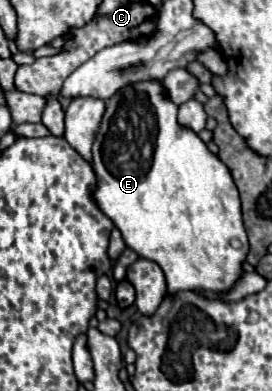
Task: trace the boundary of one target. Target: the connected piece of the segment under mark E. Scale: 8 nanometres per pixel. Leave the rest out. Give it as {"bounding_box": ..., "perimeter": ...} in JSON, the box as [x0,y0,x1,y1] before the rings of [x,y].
{"bounding_box":[93,80,249,294],"perimeter":[[[155,80],[153,82],[139,82],[139,84],[133,84],[129,88],[119,90],[113,98],[107,100],[107,110],[105,110],[101,128],[97,132],[95,144],[93,144],[93,170],[97,174],[97,190],[93,194],[97,206],[119,228],[125,244],[131,250],[135,250],[141,258],[153,260],[153,262],[157,262],[161,266],[161,270],[165,272],[165,278],[167,278],[167,292],[169,294],[179,292],[179,290],[227,294],[229,290],[233,290],[235,282],[243,276],[243,262],[245,262],[247,250],[249,250],[247,234],[245,234],[243,220],[241,220],[241,202],[239,202],[237,186],[235,186],[235,182],[233,182],[231,172],[227,170],[227,166],[223,162],[219,162],[219,158],[215,154],[211,154],[207,150],[207,146],[203,144],[203,140],[193,130],[179,126],[179,122],[177,122],[177,106],[165,96],[161,82],[155,82]]]}

